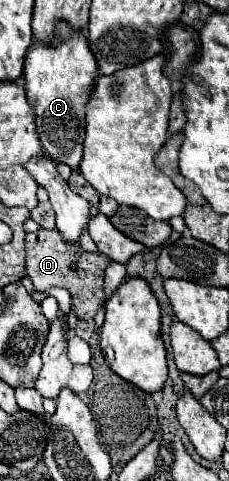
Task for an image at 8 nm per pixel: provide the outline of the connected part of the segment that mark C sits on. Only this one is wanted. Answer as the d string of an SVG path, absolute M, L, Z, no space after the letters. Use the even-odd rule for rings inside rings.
M57 24L61 36L59 46L45 46L35 42L25 56L25 92L27 100L35 110L37 134L43 150L59 164L67 164L73 170L83 160L83 138L85 138L85 104L97 78L97 62L89 52L89 44L83 32L71 30L67 24Z

